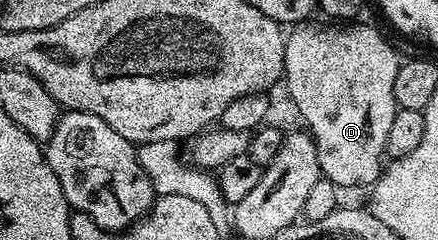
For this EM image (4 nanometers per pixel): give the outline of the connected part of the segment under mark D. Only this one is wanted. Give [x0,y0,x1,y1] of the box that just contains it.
[283,20,399,188]

